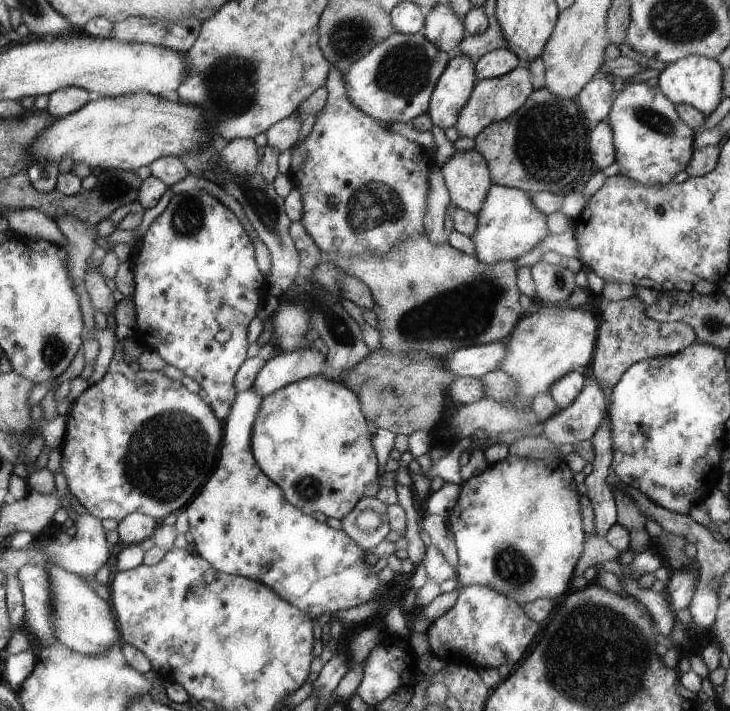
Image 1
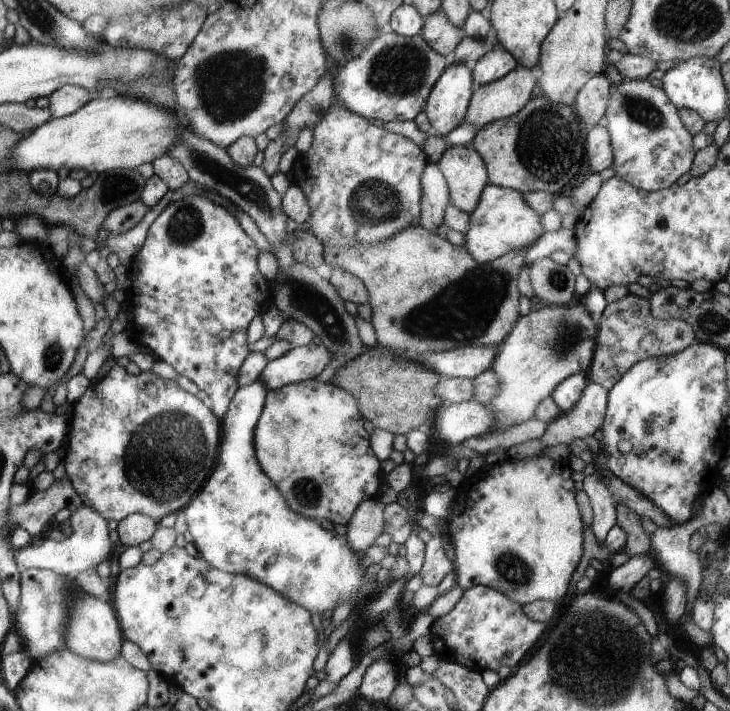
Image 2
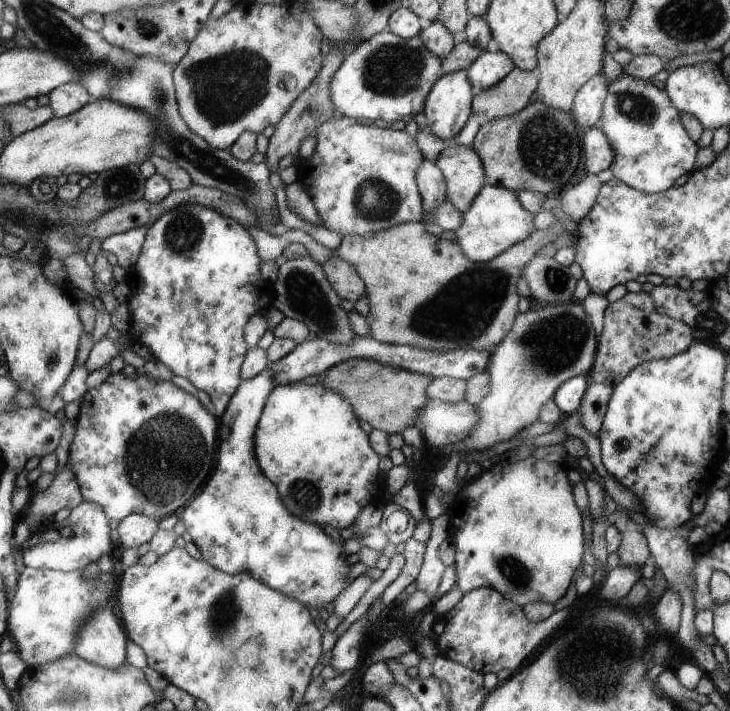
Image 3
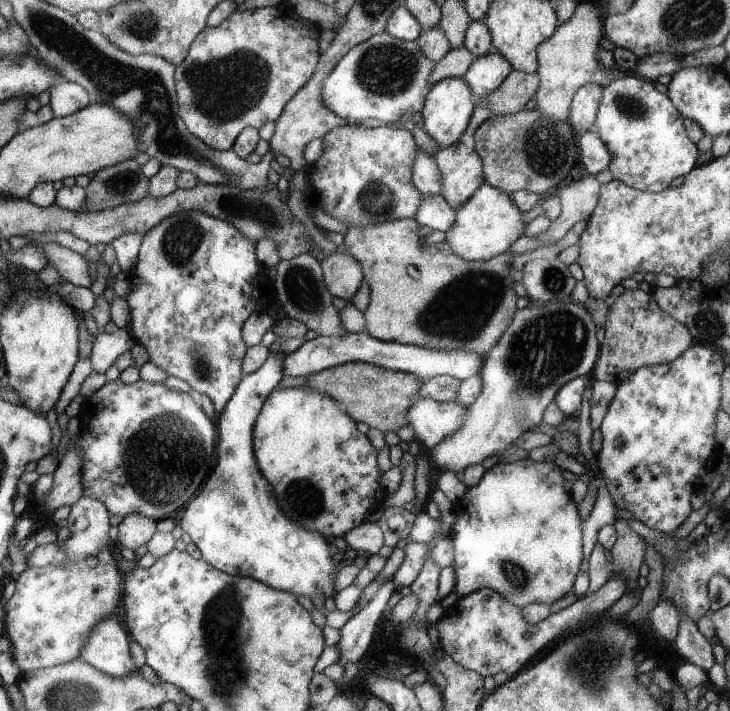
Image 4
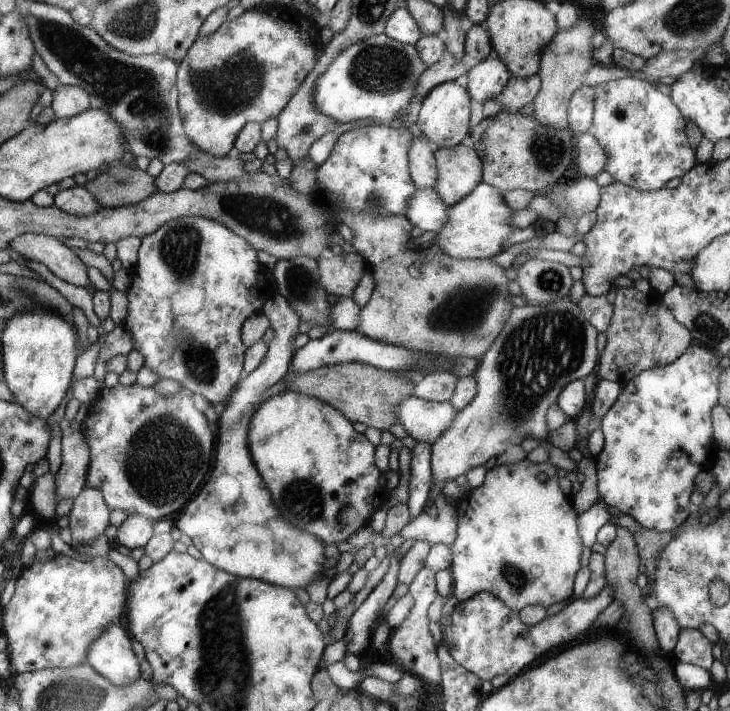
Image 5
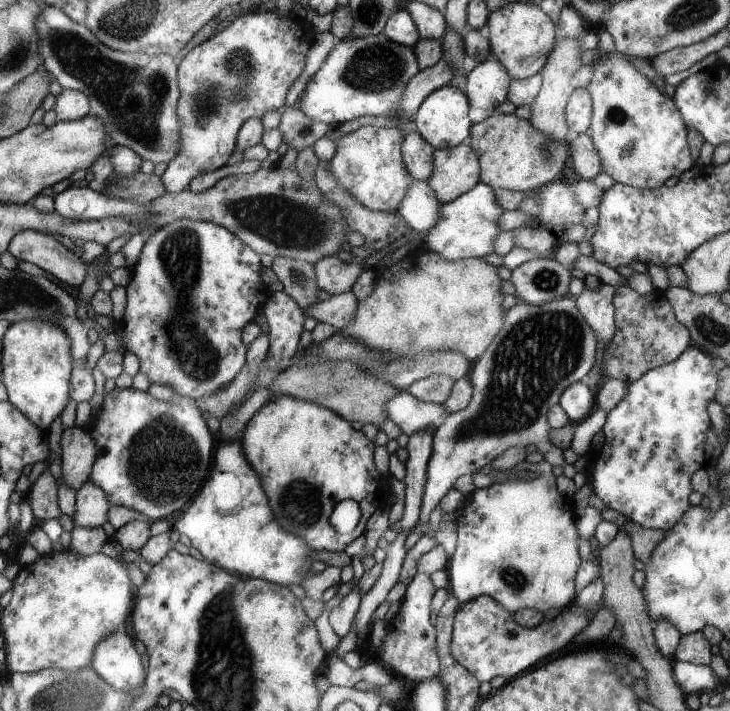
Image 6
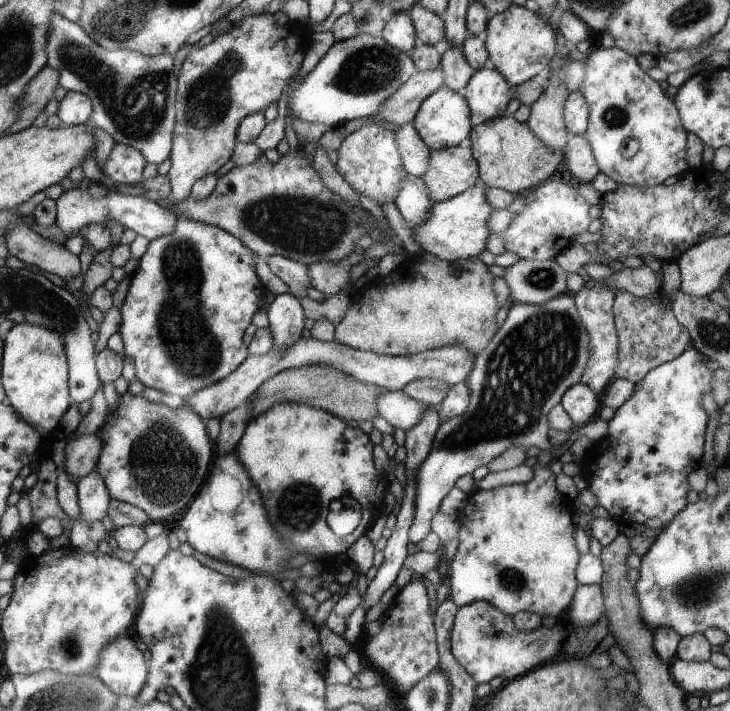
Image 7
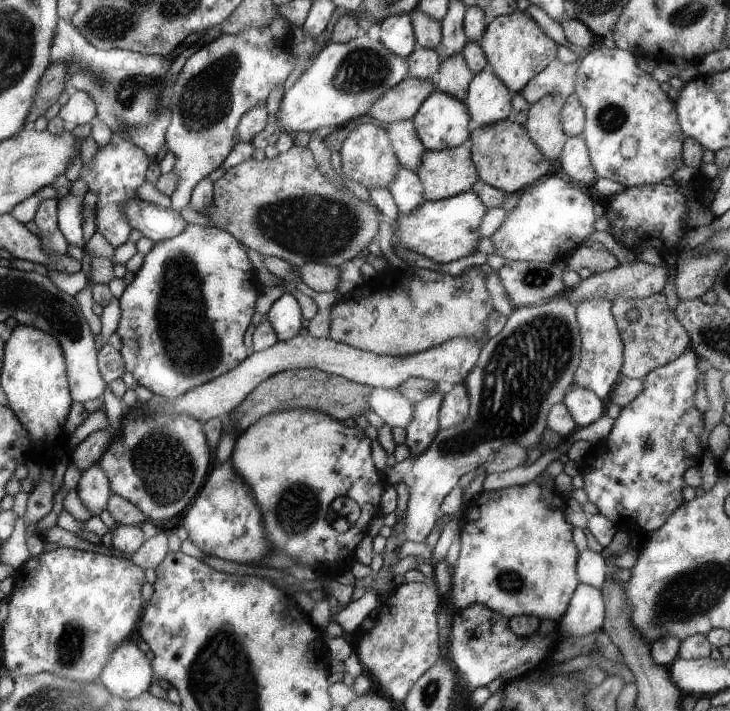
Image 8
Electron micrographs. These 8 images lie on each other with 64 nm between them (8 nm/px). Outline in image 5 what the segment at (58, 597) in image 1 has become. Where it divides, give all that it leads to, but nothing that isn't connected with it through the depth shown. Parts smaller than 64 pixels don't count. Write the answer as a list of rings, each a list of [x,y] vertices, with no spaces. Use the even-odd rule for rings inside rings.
[[[111,625],[93,643],[87,664],[116,687],[126,687],[140,679],[140,662],[121,625]]]

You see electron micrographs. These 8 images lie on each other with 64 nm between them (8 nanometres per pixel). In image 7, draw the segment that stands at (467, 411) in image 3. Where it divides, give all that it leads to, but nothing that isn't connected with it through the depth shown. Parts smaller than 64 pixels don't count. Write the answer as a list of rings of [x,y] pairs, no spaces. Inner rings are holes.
[[[383,391],[377,397],[378,416],[383,417],[391,426],[408,431],[424,413],[425,406],[400,391]]]

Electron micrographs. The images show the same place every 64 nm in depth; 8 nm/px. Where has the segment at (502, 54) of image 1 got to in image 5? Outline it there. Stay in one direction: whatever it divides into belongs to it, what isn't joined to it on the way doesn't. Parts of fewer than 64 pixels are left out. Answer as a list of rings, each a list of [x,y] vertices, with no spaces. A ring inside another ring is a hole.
[[[495,54],[480,63],[471,63],[467,73],[466,91],[472,96],[472,101],[495,101],[506,90],[512,75],[505,63]]]

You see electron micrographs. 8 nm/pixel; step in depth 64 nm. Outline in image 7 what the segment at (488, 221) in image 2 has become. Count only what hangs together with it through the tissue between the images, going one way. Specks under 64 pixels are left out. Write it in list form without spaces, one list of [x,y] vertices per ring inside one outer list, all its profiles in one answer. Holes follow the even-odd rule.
[[[480,184],[446,201],[434,201],[425,222],[414,225],[414,238],[422,252],[437,257],[440,261],[456,263],[478,258],[485,250],[488,231],[487,220],[493,212],[485,198],[485,188]]]

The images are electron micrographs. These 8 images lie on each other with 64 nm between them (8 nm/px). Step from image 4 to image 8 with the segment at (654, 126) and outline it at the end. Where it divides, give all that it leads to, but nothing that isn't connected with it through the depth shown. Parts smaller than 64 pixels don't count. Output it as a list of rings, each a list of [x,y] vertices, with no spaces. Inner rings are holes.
[[[603,44],[599,48],[590,48],[580,56],[580,60],[575,93],[584,108],[586,118],[581,136],[588,146],[590,160],[599,178],[608,178],[630,188],[657,185],[668,176],[672,177],[684,166],[686,136],[681,130],[674,104],[662,92],[658,81],[638,68],[638,62],[630,52],[618,47],[611,49]]]

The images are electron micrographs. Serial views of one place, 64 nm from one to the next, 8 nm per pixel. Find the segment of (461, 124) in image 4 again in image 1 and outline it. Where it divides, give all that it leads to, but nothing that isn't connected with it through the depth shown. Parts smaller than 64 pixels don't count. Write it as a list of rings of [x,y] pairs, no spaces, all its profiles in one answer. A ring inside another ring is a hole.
[[[453,54],[434,88],[428,116],[434,126],[446,131],[459,122],[476,86],[475,64],[464,54]]]

